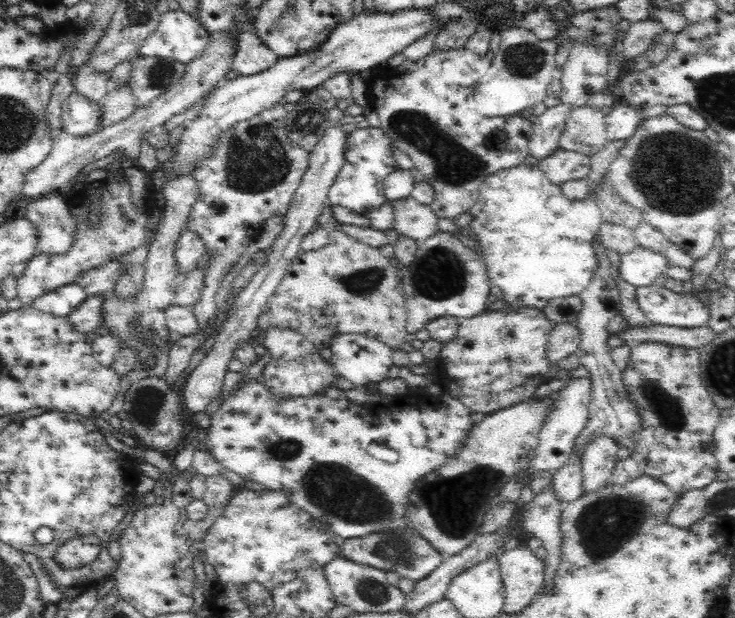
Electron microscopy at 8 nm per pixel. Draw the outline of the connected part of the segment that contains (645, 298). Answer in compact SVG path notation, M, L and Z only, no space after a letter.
M654 284L636 288L634 293L638 309L652 324L696 328L708 320L708 306L700 304L696 296L686 298Z

